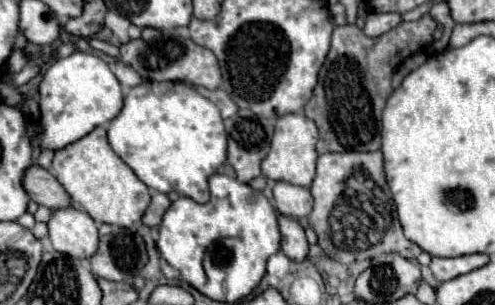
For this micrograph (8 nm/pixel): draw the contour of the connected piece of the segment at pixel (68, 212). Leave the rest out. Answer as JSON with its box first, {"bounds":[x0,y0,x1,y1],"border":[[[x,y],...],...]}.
{"bounds":[48,205,98,257],"border":[[[76,205],[64,207],[62,211],[52,211],[48,221],[50,241],[56,251],[70,257],[90,257],[98,247],[98,227],[96,221],[86,215],[86,211]]]}

